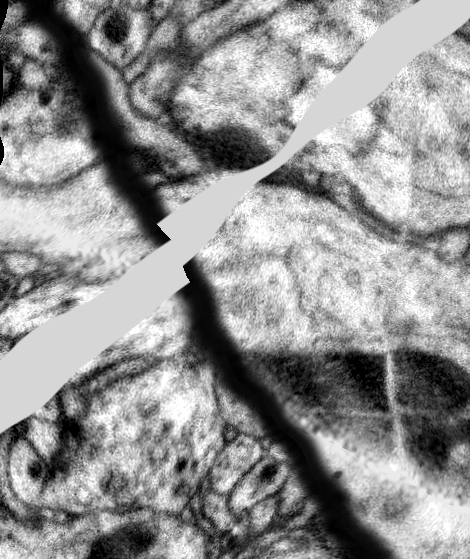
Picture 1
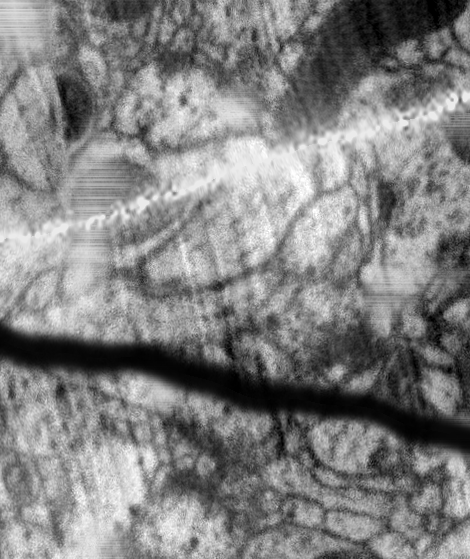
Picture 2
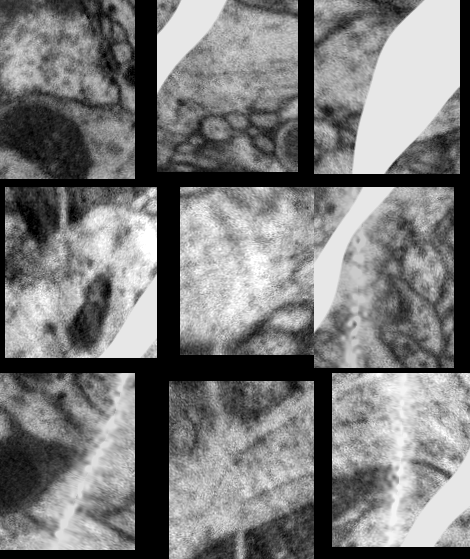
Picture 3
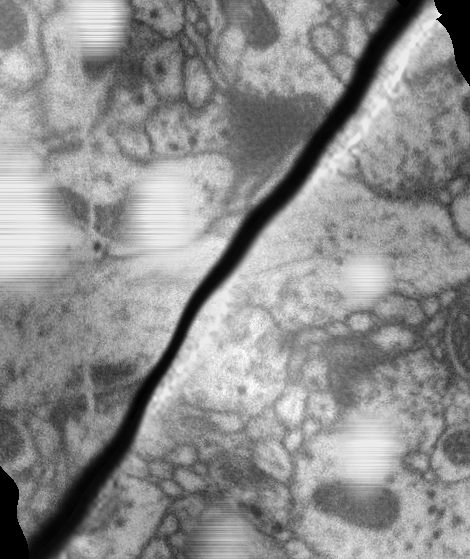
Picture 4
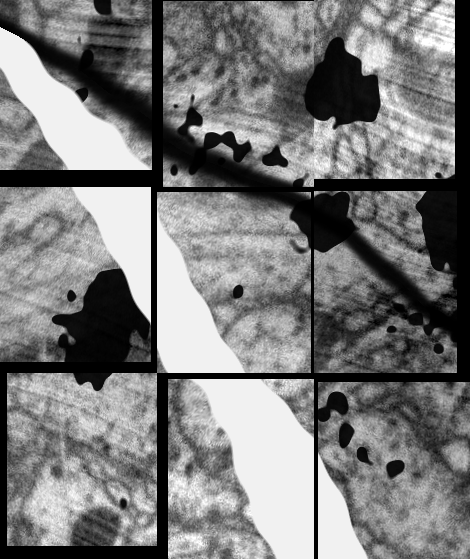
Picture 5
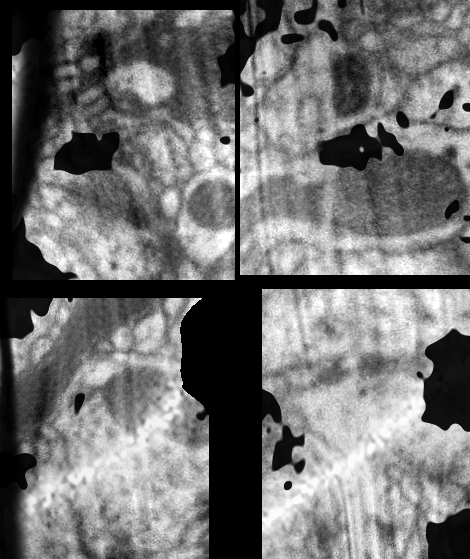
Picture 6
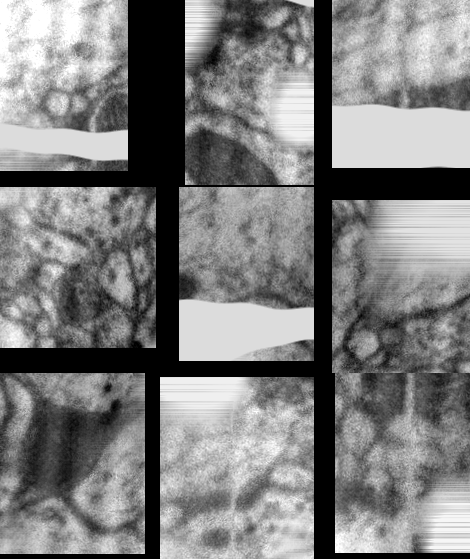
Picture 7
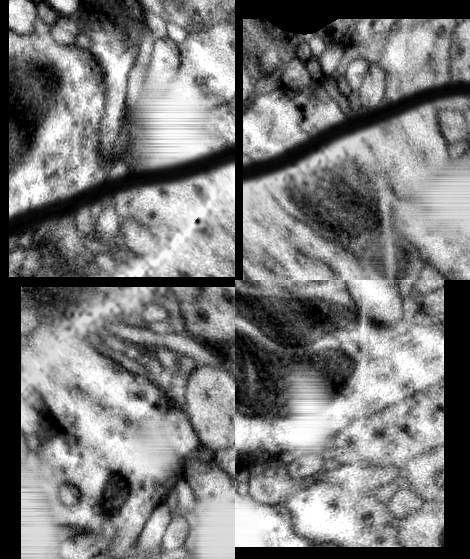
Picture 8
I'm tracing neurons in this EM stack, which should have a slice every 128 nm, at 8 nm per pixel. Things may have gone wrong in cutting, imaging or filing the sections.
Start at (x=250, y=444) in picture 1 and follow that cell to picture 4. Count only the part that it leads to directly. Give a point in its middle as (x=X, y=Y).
(x=274, y=460)

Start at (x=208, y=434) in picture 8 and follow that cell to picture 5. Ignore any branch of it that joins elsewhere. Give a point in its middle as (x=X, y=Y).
(x=272, y=348)

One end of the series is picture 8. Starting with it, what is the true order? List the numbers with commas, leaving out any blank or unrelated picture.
8, 2, 6, 5, 4, 7, 3, 1

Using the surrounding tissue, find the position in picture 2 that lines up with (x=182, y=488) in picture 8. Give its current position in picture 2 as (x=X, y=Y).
(x=302, y=461)

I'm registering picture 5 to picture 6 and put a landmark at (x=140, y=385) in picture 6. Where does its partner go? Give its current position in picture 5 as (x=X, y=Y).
(x=416, y=66)

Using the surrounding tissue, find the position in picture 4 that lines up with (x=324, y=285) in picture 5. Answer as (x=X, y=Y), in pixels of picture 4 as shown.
(x=280, y=289)

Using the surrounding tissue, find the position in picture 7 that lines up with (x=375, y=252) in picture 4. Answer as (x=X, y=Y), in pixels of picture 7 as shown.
(x=40, y=50)

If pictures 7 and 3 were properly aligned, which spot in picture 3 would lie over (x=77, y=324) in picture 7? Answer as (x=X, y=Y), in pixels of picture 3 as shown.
(x=392, y=330)

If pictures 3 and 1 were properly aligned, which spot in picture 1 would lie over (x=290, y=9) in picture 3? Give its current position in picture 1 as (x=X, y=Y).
(x=64, y=173)

